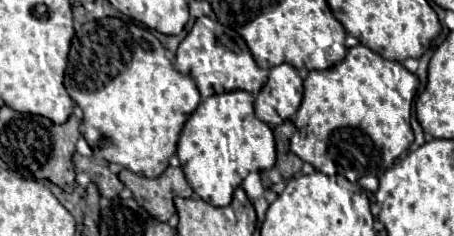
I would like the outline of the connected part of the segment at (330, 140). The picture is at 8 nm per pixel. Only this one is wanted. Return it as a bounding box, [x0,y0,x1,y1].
[290,44,418,193]

